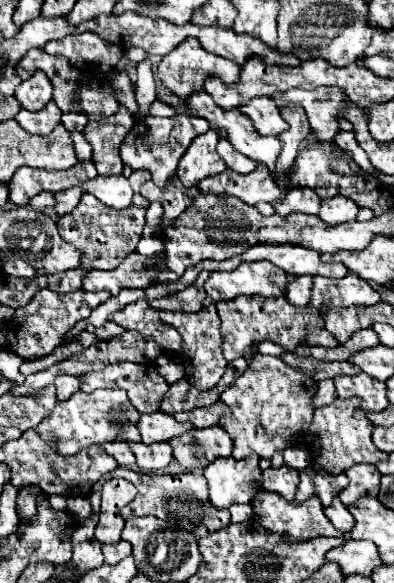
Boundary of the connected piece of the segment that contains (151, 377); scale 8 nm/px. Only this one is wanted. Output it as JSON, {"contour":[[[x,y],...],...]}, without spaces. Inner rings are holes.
{"contour":[[[118,362],[108,364],[104,371],[92,371],[92,375],[82,377],[80,391],[92,393],[100,387],[124,389],[140,413],[154,413],[158,411],[158,403],[166,393],[168,383],[150,362]]]}

